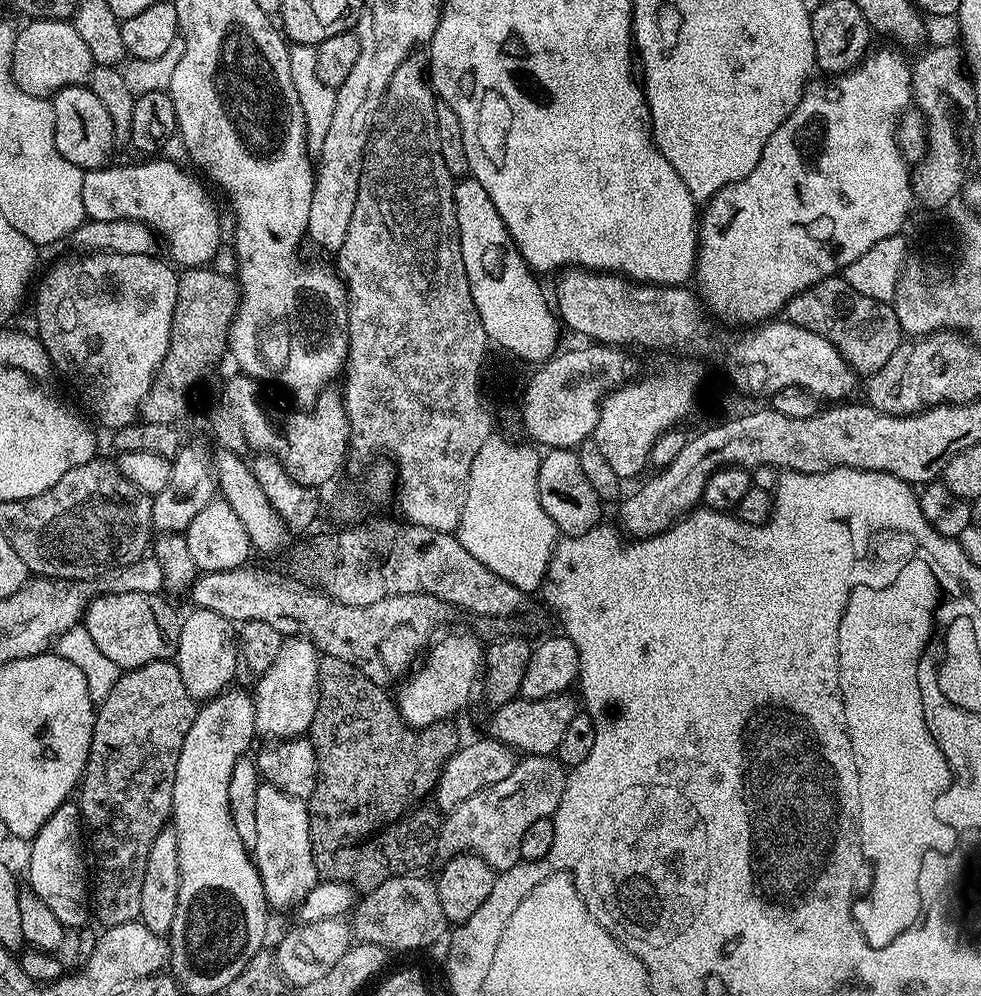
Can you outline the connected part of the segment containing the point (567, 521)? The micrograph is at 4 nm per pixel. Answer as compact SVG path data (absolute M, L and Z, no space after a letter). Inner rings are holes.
M549 448L541 455L538 466L538 498L542 502L542 510L550 514L564 536L581 536L593 531L601 523L602 501L598 494L594 494L594 486L590 486L590 481L586 479L586 473L578 463L578 454L573 449Z

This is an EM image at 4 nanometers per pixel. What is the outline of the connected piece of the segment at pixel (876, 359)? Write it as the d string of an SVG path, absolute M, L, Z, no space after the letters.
M840 274L827 276L790 298L786 305L786 318L794 326L802 326L802 330L814 330L814 334L822 334L822 338L830 341L838 354L842 354L852 371L864 378L882 370L890 354L894 354L894 350L898 350L902 343L898 314L891 303L875 300L867 292L854 290L854 286L847 284Z

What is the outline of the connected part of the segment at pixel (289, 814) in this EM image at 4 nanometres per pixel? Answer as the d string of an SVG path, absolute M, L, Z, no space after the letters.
M261 782L258 798L254 805L254 815L258 826L258 842L250 849L258 874L262 878L262 890L273 909L295 909L314 890L318 873L312 853L312 835L308 821L308 805L294 798L278 786Z

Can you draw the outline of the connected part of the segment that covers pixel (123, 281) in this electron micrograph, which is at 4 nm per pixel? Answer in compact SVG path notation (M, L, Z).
M89 252L76 254L73 260L60 260L44 276L40 284L40 293L36 296L36 328L38 338L44 344L46 354L52 359L53 369L61 377L65 376L76 387L78 395L84 399L84 404L108 427L108 430L122 428L138 420L140 404L146 398L150 386L156 381L156 371L163 364L172 333L172 319L174 318L174 302L178 292L178 272L167 259L156 260L155 255L143 256L142 254L118 254L117 252Z

